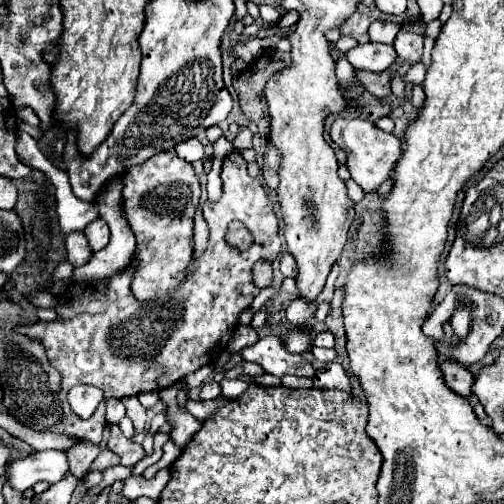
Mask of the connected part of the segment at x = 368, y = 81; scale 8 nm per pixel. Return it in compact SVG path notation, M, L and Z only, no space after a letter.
M390 69L390 71L382 71L382 73L370 73L370 71L356 71L356 79L364 85L366 91L370 91L372 95L376 95L378 99L388 99L392 95L392 89L390 89L390 77L392 77L392 71L396 69Z

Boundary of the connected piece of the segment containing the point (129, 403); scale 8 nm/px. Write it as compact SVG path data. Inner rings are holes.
M136 395L124 397L122 403L126 405L126 415L132 419L132 425L136 429L136 433L140 433L146 427L146 409L142 407L142 403L138 401Z

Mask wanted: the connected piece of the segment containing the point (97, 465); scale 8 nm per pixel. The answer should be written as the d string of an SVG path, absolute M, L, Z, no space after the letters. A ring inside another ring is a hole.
M104 449L98 457L96 457L96 461L92 463L92 467L90 467L90 471L94 471L94 469L98 469L98 471L104 471L106 467L110 467L110 465L118 465L118 457L112 453L112 451L108 451L108 449Z

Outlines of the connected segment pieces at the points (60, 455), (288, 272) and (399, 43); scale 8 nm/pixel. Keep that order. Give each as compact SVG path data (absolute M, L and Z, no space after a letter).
M40 451L28 457L14 459L8 469L8 481L14 489L26 491L38 481L58 483L68 473L68 453L66 451Z
M286 253L286 255L282 257L282 261L280 261L280 271L282 271L284 277L296 277L298 267L296 267L296 261L294 261L292 255Z
M402 29L402 31L396 35L394 47L396 47L398 57L406 59L408 63L418 63L418 61L420 61L420 55L422 55L422 35L418 35L418 33L414 33L414 31Z

